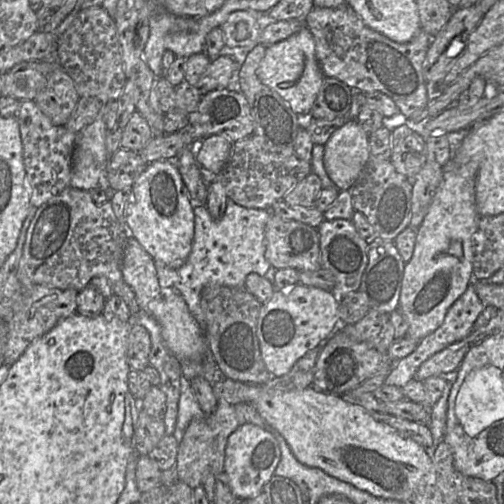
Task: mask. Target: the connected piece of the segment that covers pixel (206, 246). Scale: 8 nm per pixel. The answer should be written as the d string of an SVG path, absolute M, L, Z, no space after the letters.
M228 198L225 213L220 219L213 219L205 206L196 206L193 211L194 235L191 251L186 262L177 269L172 269L161 261L154 261L154 265L157 271L159 286L164 291L177 291L183 297L190 313L197 320L205 335L205 315L200 303L201 290L204 286L216 284L232 288L243 288L246 277L251 273L264 276L274 285L274 275L277 269L272 267L265 258L265 226L270 217L269 210L245 208Z

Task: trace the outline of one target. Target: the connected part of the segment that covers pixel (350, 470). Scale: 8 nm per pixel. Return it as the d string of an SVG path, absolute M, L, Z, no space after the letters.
M313 386L292 391L267 391L250 402L259 415L286 440L299 462L317 467L327 474L366 491L373 496L412 501L424 476L430 471L432 459L427 450L416 441L402 436L384 421L376 420L352 399L322 392Z

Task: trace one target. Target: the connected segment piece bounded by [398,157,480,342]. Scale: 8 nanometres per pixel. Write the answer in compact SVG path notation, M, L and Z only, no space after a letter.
M452 157L443 167L442 182L416 230L413 255L404 267L398 308L409 324L406 336L416 342L443 323L449 308L473 281L472 236L480 219L475 202L476 173L476 162L460 164Z

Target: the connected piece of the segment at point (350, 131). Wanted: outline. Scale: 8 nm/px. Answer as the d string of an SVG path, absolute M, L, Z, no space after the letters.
M347 120L324 145L324 166L339 191L350 191L368 163L368 137L357 120Z

